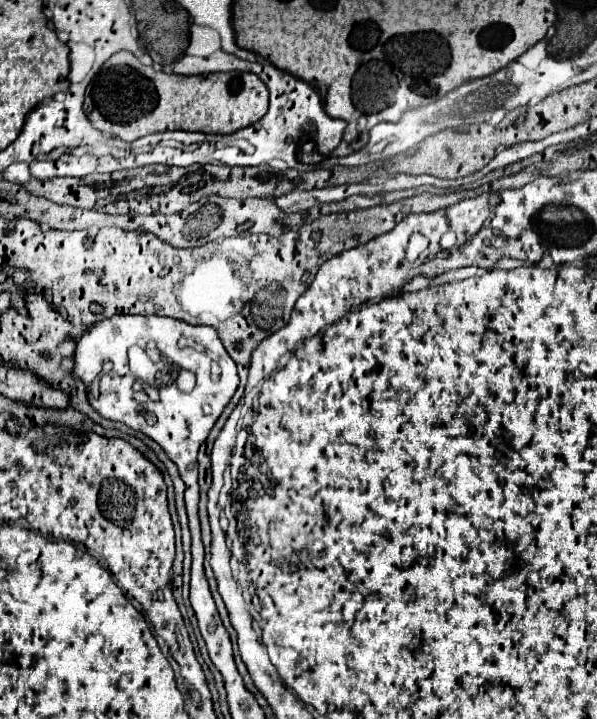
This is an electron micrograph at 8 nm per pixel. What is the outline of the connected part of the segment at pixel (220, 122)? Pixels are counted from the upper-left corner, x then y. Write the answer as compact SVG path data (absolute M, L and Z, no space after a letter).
M117 52L99 70L85 94L85 112L93 126L109 136L133 142L165 130L231 134L259 122L267 114L269 90L251 72L213 72L179 76L143 66L135 54Z

